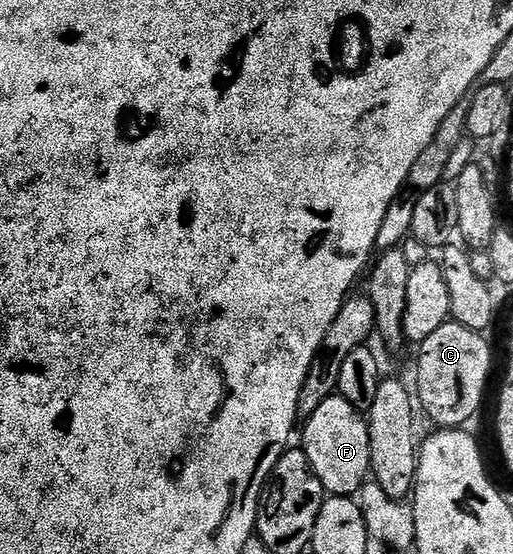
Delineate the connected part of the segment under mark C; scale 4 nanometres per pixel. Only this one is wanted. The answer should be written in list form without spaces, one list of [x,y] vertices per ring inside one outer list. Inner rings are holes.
[[[452,319],[433,331],[429,338],[420,342],[419,357],[415,361],[415,368],[418,371],[417,387],[421,395],[421,403],[436,426],[440,428],[466,426],[465,423],[480,409],[493,361],[491,347],[485,338],[483,333],[475,332],[463,324],[457,324]]]

